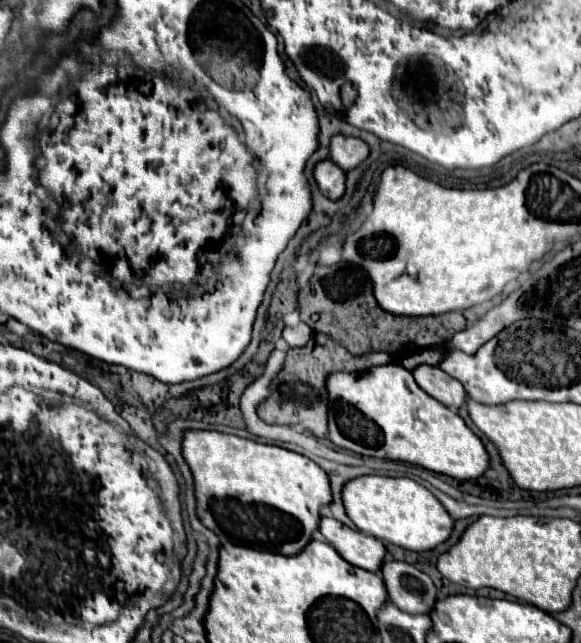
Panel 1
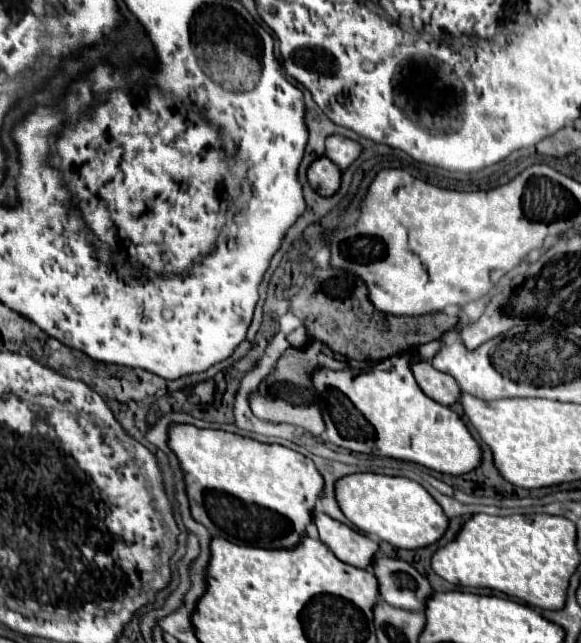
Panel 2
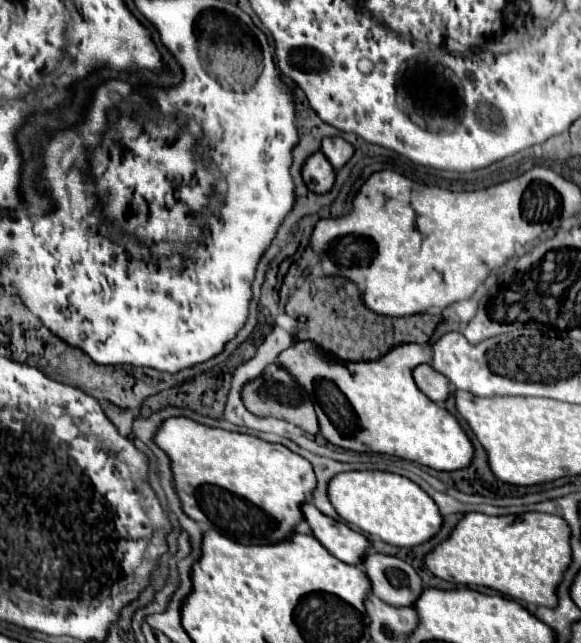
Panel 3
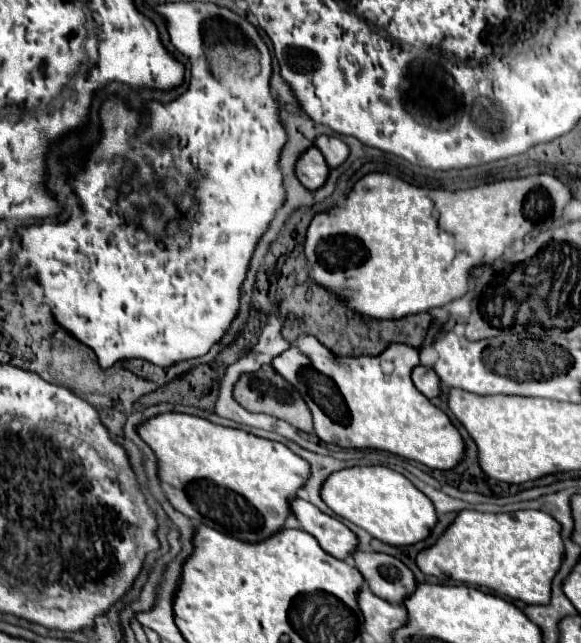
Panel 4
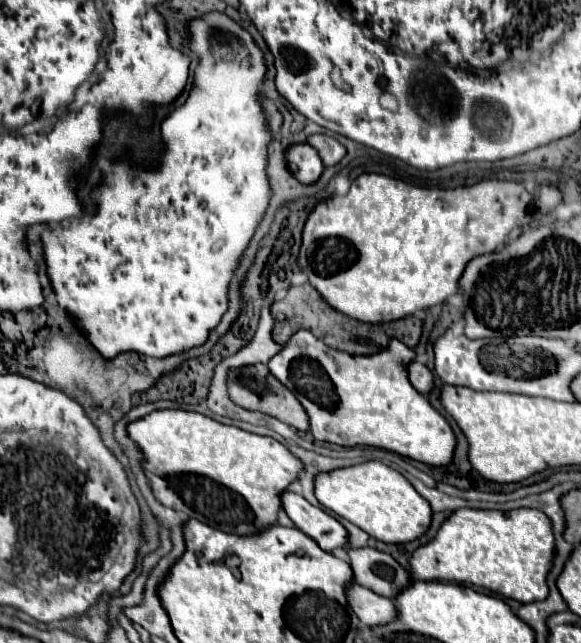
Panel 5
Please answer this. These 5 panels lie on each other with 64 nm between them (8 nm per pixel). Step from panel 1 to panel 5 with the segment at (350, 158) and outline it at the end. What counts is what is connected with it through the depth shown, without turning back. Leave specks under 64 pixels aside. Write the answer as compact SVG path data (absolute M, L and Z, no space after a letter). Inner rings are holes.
M312 134L312 136L308 136L308 144L318 150L318 156L322 158L322 162L326 166L338 164L342 160L342 156L346 154L346 148L338 140L334 140L330 136L324 136L324 134Z

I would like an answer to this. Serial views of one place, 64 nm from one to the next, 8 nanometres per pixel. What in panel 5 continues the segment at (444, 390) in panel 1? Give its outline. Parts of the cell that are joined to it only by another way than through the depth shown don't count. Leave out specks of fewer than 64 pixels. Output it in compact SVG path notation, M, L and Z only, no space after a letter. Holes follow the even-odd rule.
M412 360L412 362L406 366L406 370L408 370L408 380L410 380L410 384L412 384L418 392L422 392L422 394L430 392L430 388L432 388L432 372L430 372L422 362Z

